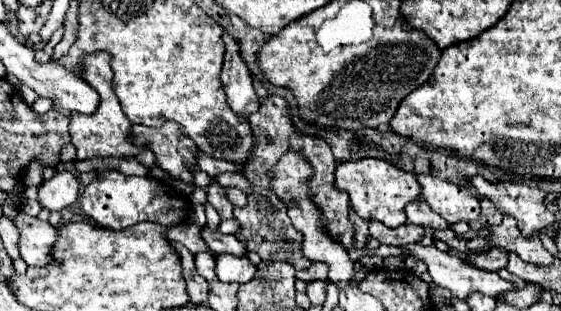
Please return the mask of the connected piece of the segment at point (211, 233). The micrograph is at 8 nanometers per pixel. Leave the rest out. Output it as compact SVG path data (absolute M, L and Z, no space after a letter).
M201 228L201 238L205 240L207 248L213 252L213 254L235 254L235 256L241 256L245 254L245 246L235 238L235 236L225 236L217 230L211 230L211 228Z

